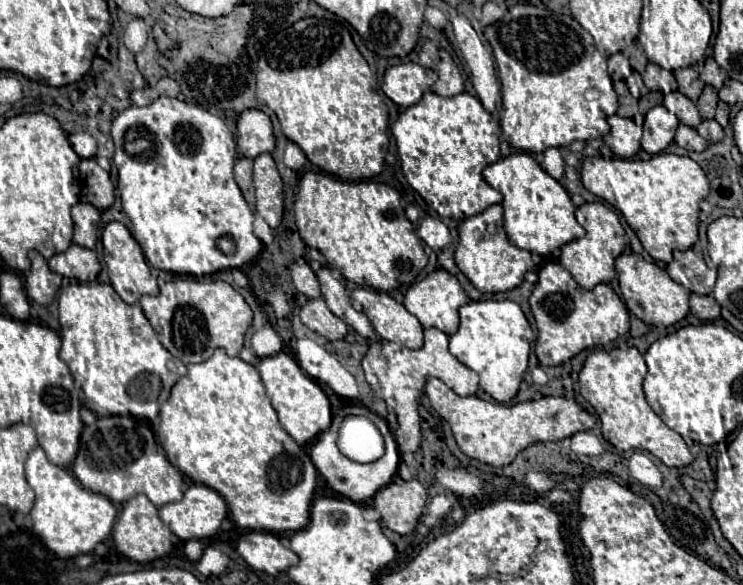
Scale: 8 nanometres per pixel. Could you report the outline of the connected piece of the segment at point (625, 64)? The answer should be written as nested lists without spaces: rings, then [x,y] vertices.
[[[618,52],[608,58],[608,73],[614,82],[626,80],[633,71],[630,61],[622,52]]]

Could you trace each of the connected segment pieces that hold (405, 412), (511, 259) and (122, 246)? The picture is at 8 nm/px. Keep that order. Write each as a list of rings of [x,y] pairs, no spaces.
[[[428,328],[424,332],[424,346],[418,350],[410,350],[388,340],[374,340],[366,358],[362,360],[362,368],[372,390],[396,410],[400,428],[394,432],[394,440],[402,454],[414,454],[420,446],[418,396],[424,392],[424,382],[428,376],[440,378],[458,396],[472,396],[478,390],[478,374],[448,352],[448,336],[438,328]]]
[[[492,204],[484,212],[466,218],[458,228],[460,242],[456,246],[456,266],[466,274],[466,278],[480,292],[508,292],[524,280],[524,274],[532,270],[532,254],[528,250],[516,248],[510,244],[504,222],[502,222],[502,204]]]
[[[110,222],[104,226],[101,234],[103,252],[102,260],[107,266],[108,276],[110,276],[110,284],[114,286],[116,294],[126,302],[126,304],[138,304],[140,296],[150,294],[156,296],[158,294],[158,283],[155,276],[152,276],[144,252],[138,246],[138,242],[132,238],[132,234],[128,232],[128,228],[120,222]]]

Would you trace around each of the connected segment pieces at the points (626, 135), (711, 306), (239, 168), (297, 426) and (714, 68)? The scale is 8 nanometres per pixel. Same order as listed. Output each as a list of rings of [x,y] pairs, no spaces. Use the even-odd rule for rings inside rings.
[[[616,114],[608,116],[606,122],[610,124],[610,132],[602,138],[606,146],[620,158],[632,158],[641,148],[643,128],[636,126],[634,120]]]
[[[690,294],[690,312],[706,322],[712,322],[720,318],[720,306],[712,296],[700,296],[700,294]]]
[[[238,158],[234,162],[234,176],[236,176],[236,184],[240,186],[246,202],[250,206],[254,206],[254,186],[252,186],[252,160],[250,158]]]
[[[278,352],[270,358],[262,358],[262,362],[258,362],[258,372],[262,376],[266,394],[270,398],[272,408],[278,414],[282,428],[298,444],[308,444],[308,442],[312,442],[312,438],[318,438],[318,434],[322,434],[330,428],[330,422],[332,422],[330,402],[328,402],[326,394],[322,392],[320,384],[298,366],[294,356],[290,356],[286,352]]]
[[[708,58],[708,60],[706,60],[706,68],[704,68],[704,72],[702,72],[702,80],[704,80],[706,84],[714,86],[714,88],[720,88],[720,86],[724,84],[724,80],[726,80],[726,72],[716,64],[714,58]]]

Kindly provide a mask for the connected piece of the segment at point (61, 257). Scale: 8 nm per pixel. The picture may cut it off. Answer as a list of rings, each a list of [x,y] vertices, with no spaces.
[[[70,244],[70,248],[62,254],[54,254],[48,260],[50,270],[66,276],[78,278],[80,282],[94,282],[100,272],[100,262],[94,250],[82,248],[78,244]]]

